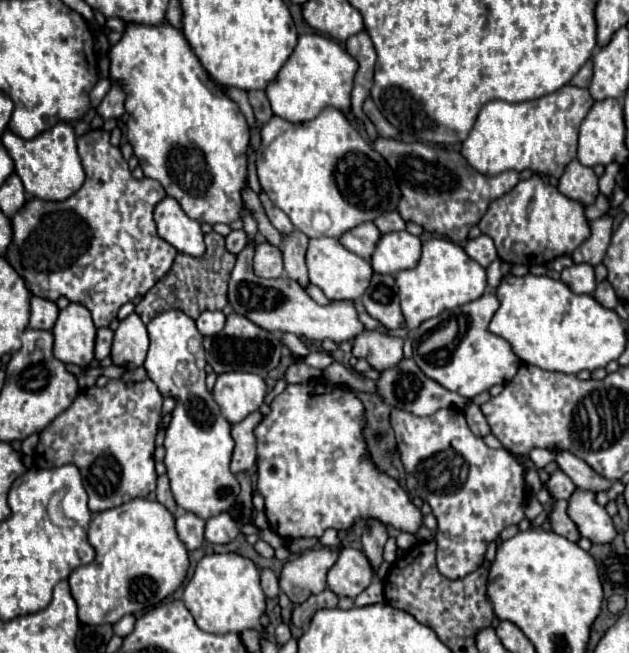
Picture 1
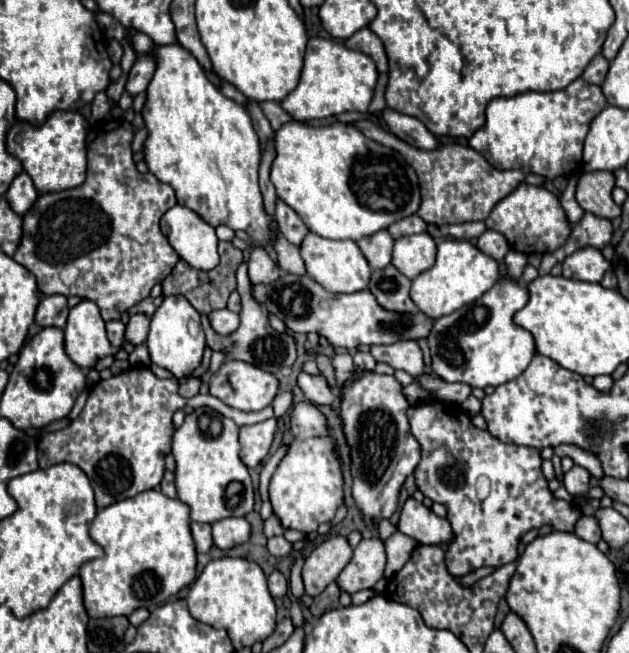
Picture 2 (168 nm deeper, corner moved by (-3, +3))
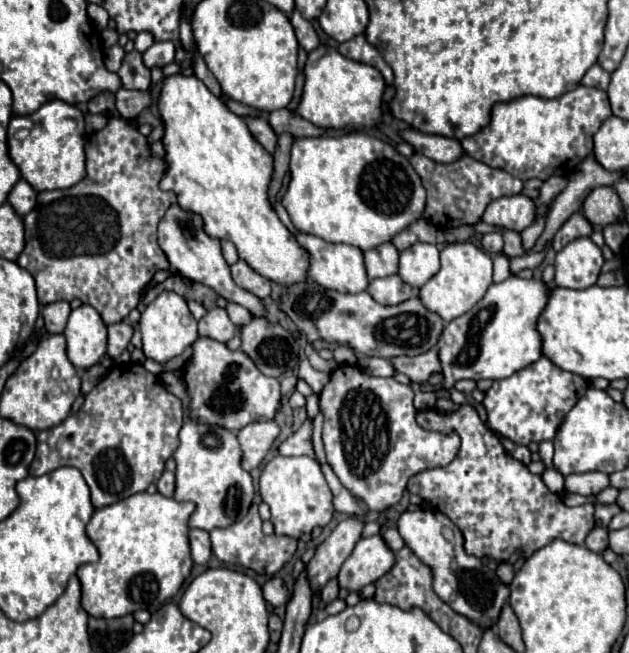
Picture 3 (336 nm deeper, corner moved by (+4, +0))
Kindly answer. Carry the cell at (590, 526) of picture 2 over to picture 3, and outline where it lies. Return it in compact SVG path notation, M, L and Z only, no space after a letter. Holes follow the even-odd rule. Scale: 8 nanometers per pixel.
M592 528L590 534L584 540L584 546L588 546L592 552L600 554L608 546L608 532L606 532L606 528Z

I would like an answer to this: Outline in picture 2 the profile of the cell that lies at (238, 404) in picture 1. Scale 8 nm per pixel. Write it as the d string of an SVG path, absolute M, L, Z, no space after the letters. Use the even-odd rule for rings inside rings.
M237 359L225 361L209 379L209 393L241 411L265 409L277 391L279 381L275 375L249 363L239 363Z

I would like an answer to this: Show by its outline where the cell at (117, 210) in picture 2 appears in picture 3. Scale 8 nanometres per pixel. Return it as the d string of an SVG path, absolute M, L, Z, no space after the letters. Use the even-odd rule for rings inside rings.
M110 118L100 132L86 140L86 178L66 190L40 192L34 210L24 216L28 240L16 262L34 276L40 304L78 298L82 304L90 304L106 326L128 318L130 310L140 302L142 288L156 272L170 268L166 254L156 242L156 226L176 202L176 196L158 188L162 172L164 160L150 156L146 138L124 118Z

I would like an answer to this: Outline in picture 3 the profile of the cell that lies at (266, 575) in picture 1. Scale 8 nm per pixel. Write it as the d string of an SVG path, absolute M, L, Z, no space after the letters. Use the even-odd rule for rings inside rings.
M272 576L270 580L266 580L262 592L266 602L270 602L272 606L284 606L288 602L288 588L280 576Z

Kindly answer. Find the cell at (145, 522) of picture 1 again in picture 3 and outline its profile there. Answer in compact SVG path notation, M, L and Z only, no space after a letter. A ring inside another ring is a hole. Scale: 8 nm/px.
M138 492L116 504L94 510L86 524L86 534L100 552L96 564L82 564L78 568L78 580L82 586L82 608L94 618L118 618L132 614L140 608L158 610L168 598L172 598L190 576L192 556L188 546L188 518L194 512L192 502L176 502L162 494Z

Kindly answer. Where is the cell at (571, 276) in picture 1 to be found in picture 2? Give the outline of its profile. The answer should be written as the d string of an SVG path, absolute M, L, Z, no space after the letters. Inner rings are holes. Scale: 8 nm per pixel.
M583 247L565 257L563 277L599 283L609 267L611 263L603 257L601 251L595 251L595 247Z

